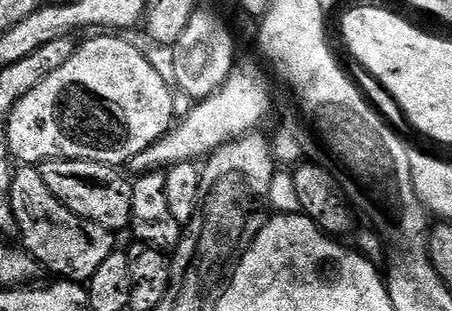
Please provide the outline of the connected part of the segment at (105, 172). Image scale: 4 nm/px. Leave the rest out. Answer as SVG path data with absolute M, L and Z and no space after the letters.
M43 161L38 167L42 183L71 213L106 230L127 230L132 220L132 186L119 168L89 161Z

